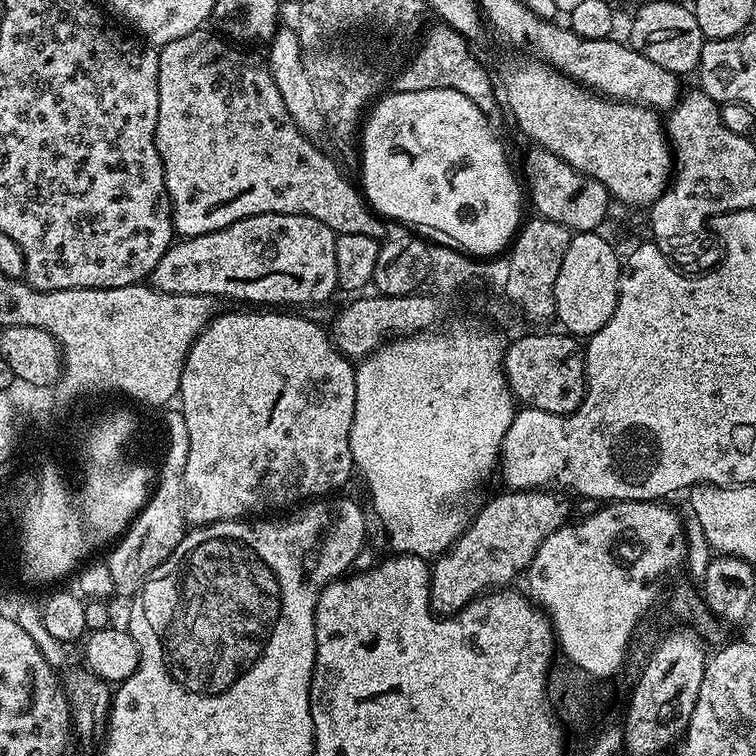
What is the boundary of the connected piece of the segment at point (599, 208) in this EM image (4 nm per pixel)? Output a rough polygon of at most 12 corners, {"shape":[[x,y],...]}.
{"shape":[[535,146],[524,156],[535,215],[573,233],[609,219],[606,186]]}

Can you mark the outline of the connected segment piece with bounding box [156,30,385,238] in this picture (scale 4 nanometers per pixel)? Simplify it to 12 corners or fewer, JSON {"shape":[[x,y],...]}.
{"shape":[[159,49],[156,149],[180,238],[258,214],[385,221],[263,63]]}

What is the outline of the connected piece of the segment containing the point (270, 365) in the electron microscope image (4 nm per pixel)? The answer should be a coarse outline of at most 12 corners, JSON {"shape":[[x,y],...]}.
{"shape":[[224,312],[178,408],[189,525],[354,476],[356,369],[329,329]]}

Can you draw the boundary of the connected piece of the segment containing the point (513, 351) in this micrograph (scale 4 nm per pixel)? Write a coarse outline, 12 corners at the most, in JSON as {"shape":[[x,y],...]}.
{"shape":[[563,331],[520,336],[504,377],[523,407],[584,401],[584,348]]}

